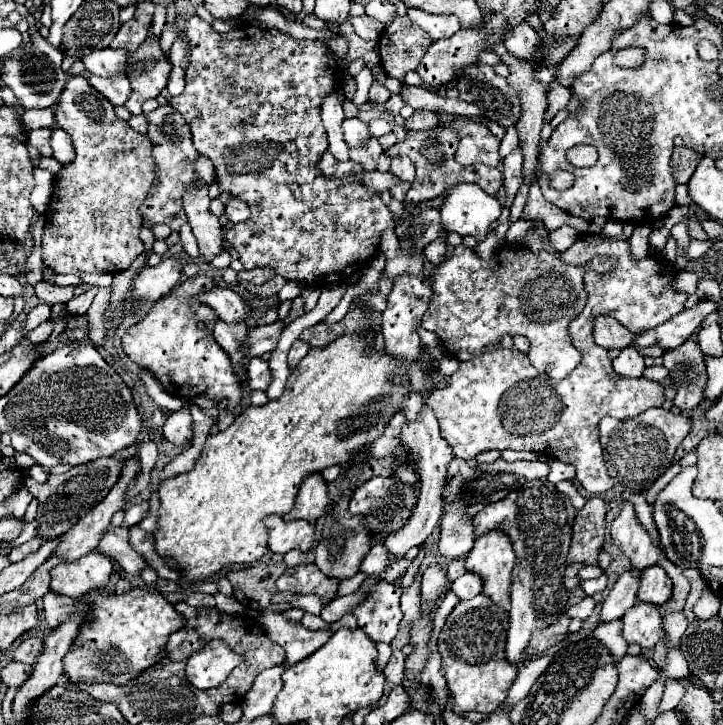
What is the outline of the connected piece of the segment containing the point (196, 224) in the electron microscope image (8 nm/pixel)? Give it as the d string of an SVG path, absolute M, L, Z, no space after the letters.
M190 186L184 194L184 210L188 216L188 224L198 240L200 258L202 262L210 264L212 258L216 258L224 246L222 246L222 226L218 222L218 216L214 216L208 208L208 186Z

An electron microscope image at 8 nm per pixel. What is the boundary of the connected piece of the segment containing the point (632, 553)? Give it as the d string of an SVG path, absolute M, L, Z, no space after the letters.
M630 502L624 504L620 516L612 524L612 542L628 556L632 562L632 568L646 570L648 566L654 566L664 552L654 544L654 540L648 536L642 524L638 524L634 506Z

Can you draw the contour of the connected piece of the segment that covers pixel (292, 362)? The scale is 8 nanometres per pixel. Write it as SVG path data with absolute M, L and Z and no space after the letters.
M302 340L294 342L294 346L288 352L288 366L290 366L290 370L294 370L300 364L300 360L308 354L308 350L310 350L310 346L306 342L302 342Z

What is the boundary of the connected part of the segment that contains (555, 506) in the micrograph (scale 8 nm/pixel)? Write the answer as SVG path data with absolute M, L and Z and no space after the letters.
M532 480L510 492L504 500L488 504L472 520L474 534L482 536L492 530L502 530L514 546L516 566L512 570L512 610L510 610L510 630L506 642L506 658L514 664L522 664L526 642L532 632L550 626L558 614L566 608L568 590L564 586L566 556L572 538L572 524L576 518L576 508L566 494L558 492L554 484Z

